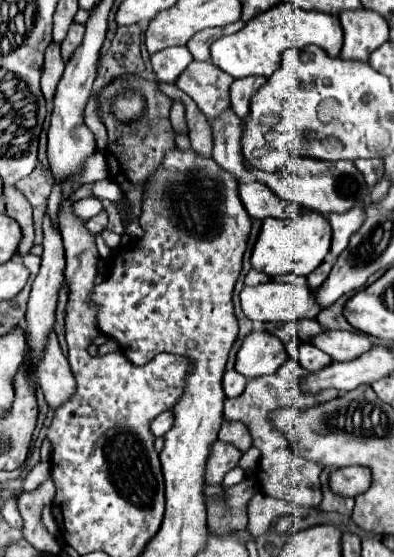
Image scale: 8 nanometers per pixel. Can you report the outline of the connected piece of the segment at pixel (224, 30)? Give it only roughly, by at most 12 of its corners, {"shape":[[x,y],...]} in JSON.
{"shape":[[243,21],[199,31],[187,41],[197,61],[209,61],[209,47],[223,35],[243,29]]}

